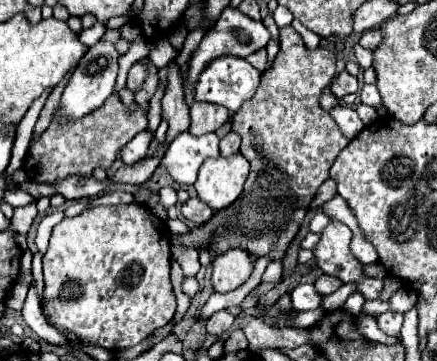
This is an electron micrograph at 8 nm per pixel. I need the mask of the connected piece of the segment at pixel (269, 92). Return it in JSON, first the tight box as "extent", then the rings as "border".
{"extent":[176,28,350,260],"border":[[[280,28],[280,52],[274,58],[270,70],[262,72],[260,86],[252,98],[248,98],[238,112],[232,116],[232,132],[240,134],[242,146],[240,154],[250,162],[250,176],[246,180],[242,196],[228,208],[216,212],[212,220],[194,228],[186,236],[176,236],[176,242],[184,242],[186,246],[206,246],[214,254],[222,254],[230,248],[242,248],[254,252],[258,256],[272,254],[274,260],[282,260],[288,244],[296,236],[312,198],[316,196],[320,184],[330,176],[330,168],[336,156],[350,144],[332,116],[322,110],[320,94],[326,86],[330,86],[336,76],[336,54],[326,48],[308,50],[302,42],[302,36],[292,28]]]}

